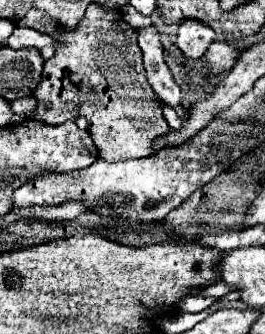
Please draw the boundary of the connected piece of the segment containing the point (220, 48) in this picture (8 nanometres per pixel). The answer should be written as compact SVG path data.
M212 42L210 48L206 50L208 76L218 72L228 72L236 64L238 56L240 56L240 50L230 42Z

